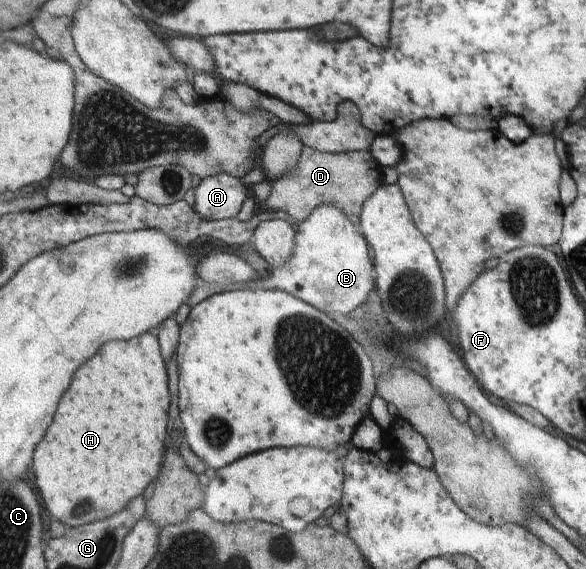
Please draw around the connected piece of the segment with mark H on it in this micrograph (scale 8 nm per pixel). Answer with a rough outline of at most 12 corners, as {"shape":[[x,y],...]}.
{"shape":[[156,332],[75,373],[35,479],[70,528],[162,474],[171,403]]}

